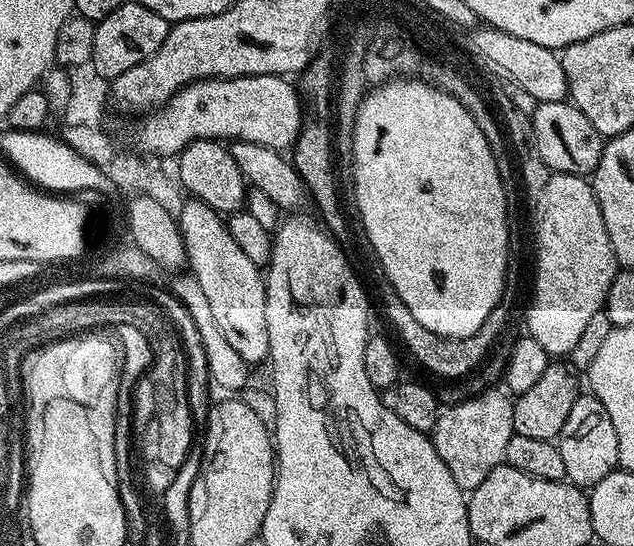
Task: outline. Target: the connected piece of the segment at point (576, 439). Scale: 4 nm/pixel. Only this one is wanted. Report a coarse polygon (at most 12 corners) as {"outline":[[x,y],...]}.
{"outline":[[579,395],[556,444],[583,491],[618,468],[604,403]]}

